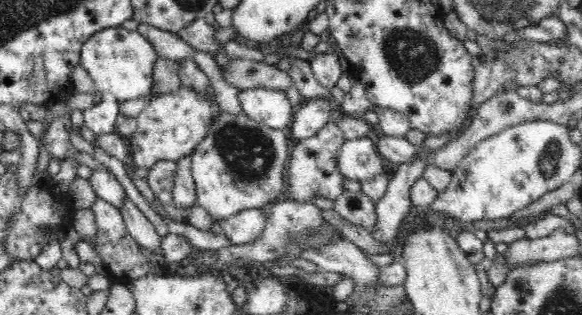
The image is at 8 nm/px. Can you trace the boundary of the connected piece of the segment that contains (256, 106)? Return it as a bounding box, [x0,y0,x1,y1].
[238,88,296,130]

